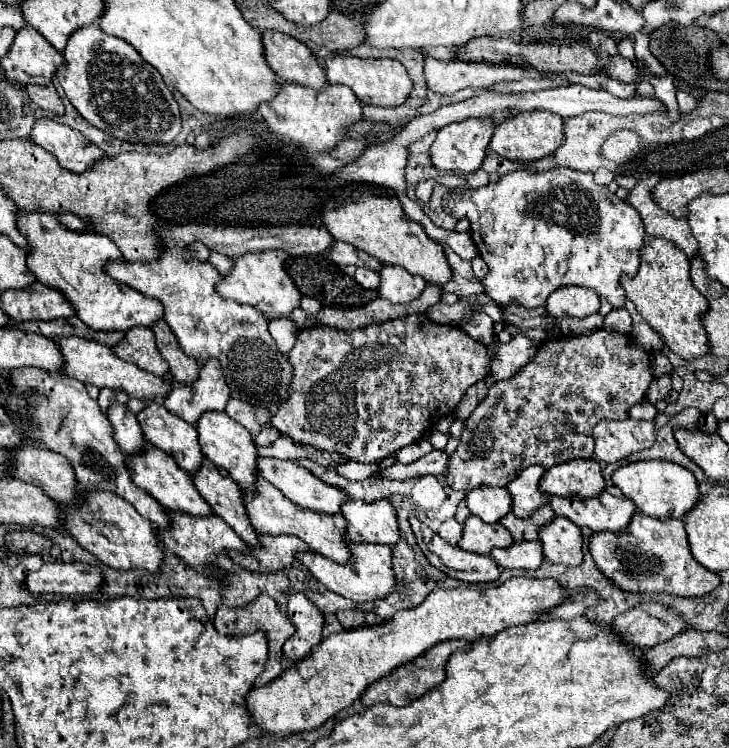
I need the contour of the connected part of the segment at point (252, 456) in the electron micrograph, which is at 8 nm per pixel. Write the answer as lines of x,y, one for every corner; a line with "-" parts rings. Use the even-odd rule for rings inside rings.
204,411
204,415
200,415
200,419
196,421
196,431
198,431
198,443
204,451
204,457
210,459
216,467
226,469
242,489
252,489
258,475
256,469
258,453
252,445
250,433
222,411

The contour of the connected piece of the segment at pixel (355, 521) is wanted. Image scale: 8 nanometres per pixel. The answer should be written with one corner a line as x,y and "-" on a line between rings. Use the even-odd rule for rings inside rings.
384,499
376,503
344,501
340,505
346,519
346,539
354,543
394,545
400,539
396,511

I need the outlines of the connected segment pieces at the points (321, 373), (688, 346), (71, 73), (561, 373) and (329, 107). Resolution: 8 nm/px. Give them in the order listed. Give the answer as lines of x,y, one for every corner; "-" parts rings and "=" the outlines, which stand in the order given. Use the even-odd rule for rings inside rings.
406,315
404,319
392,319
388,323
382,325
372,325
372,327
362,327
362,329
354,329
354,331
342,331
342,329
334,329
334,327
310,327
310,329
302,329
298,333
298,341
292,347
292,351
288,353
288,359
292,363
292,387
288,387
288,399
278,407
276,415
272,417
272,425
286,437
292,437
298,443
306,443
306,445
314,445
318,449
324,451
338,451
342,455
346,455
352,461
360,461
360,463
370,463
370,461
380,461
386,459
390,455
394,455
394,451
424,439
432,427
436,425
438,419
448,417
454,413
454,409
458,407
462,395
466,393
466,389
474,383
478,383
480,379
484,379
488,375
488,367
490,367
490,359
492,359
492,349
484,347
482,343
470,339
460,327
450,327
450,325
438,325
434,321
430,321
426,315
=
646,237
644,249
640,249
640,267
636,277
624,275
620,285
624,285
626,297
636,305
642,319
658,331
662,343
670,351
684,359
694,359
708,353
706,331
700,325
700,315
708,309
708,303
690,281
690,259
684,251
678,251
674,243
=
98,25
80,27
68,37
68,47
64,49
64,67
56,69
56,77
78,113
94,127
132,143
170,143
180,133
180,107
172,91
162,81
160,73
146,63
134,47
118,37
106,35
=
598,329
590,335
544,341
534,359
526,363
514,377
496,381
488,389
488,395
464,421
460,443
456,451
450,453
446,471
448,487
464,493
478,485
506,487
506,483
528,465
538,463
544,469
550,469
570,459
592,457
592,427
600,419
628,419
628,411
632,405
644,399
652,379
652,355
648,355
648,351
644,351
640,345
632,343
630,335
=
278,83
278,93
272,101
262,103
258,107
262,119
266,121
268,129
276,135
288,135
294,143
304,145
310,153
326,153
338,141
348,139
346,131
352,123
362,119
362,107
356,99
354,91
348,87
334,83
326,85
320,91
302,87
298,83

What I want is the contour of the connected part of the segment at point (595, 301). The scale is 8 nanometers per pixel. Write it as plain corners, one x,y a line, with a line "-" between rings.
560,287
546,303
546,311
556,317
588,317
600,309
600,297
588,287

